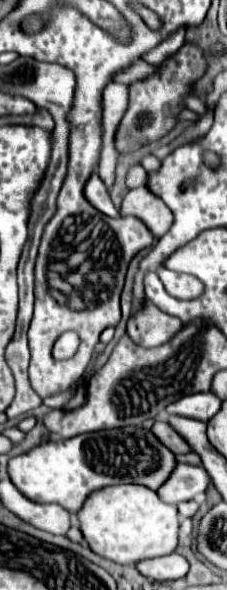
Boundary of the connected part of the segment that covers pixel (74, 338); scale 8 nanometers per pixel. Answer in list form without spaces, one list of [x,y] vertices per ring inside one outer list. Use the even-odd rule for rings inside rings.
[[[64,332],[56,344],[54,344],[54,358],[56,360],[64,360],[64,358],[72,358],[72,354],[78,350],[78,334],[76,332]]]

